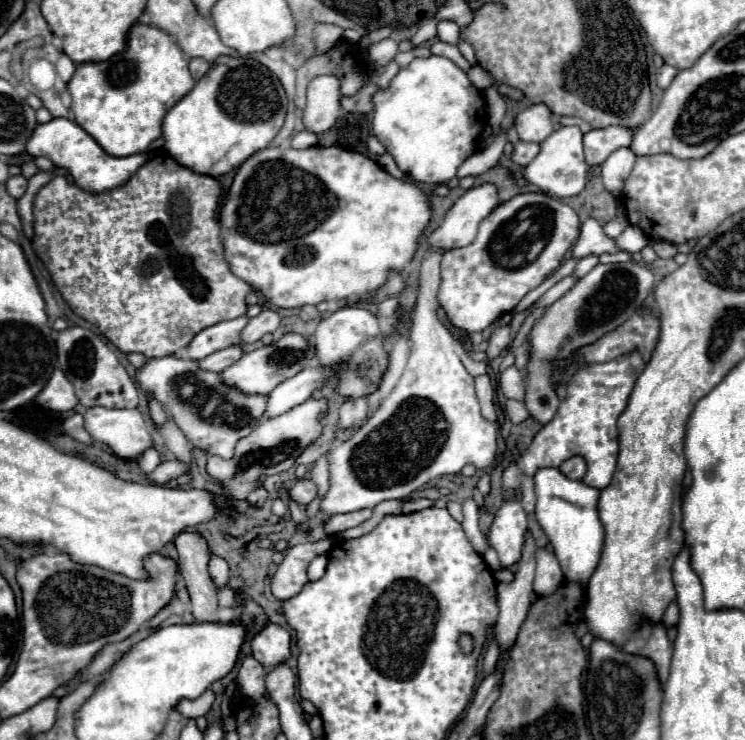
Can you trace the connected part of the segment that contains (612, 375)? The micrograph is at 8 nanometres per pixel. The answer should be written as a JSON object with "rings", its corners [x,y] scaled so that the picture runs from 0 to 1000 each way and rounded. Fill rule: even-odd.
{"rings":[[[850,474],[831,480],[812,491],[788,491],[761,515],[761,536],[753,542],[748,561],[737,574],[732,574],[713,596],[707,609],[697,620],[697,631],[705,642],[718,642],[729,631],[750,631],[764,618],[783,618],[788,626],[788,639],[783,650],[799,661],[812,661],[823,645],[831,609],[831,582],[828,564],[836,558],[842,539],[866,488],[860,477]]]}

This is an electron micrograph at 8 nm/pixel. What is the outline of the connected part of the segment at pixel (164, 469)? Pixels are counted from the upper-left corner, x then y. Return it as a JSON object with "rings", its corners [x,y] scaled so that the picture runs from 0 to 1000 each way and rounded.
{"rings":[[[221,623],[216,626],[205,639],[200,639],[200,645],[208,650],[208,653],[227,653],[230,647],[238,647],[240,642],[248,642],[248,639],[256,639],[256,631],[246,623]]]}

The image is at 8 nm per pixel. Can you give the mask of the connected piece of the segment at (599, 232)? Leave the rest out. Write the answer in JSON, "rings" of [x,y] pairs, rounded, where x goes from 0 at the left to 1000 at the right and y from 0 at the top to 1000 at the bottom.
{"rings":[[[788,296],[780,304],[777,323],[766,342],[769,342],[769,350],[783,350],[791,345],[809,345],[809,342],[828,342],[828,339],[834,336],[826,331],[826,323],[812,318],[807,301],[799,296]]]}

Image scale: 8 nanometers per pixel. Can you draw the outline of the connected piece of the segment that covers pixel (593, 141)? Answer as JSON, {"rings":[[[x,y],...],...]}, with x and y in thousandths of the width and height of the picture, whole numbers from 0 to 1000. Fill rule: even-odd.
{"rings":[[[809,172],[793,174],[783,182],[785,218],[791,223],[807,223],[823,204],[842,199],[850,188],[850,177],[834,172]]]}

